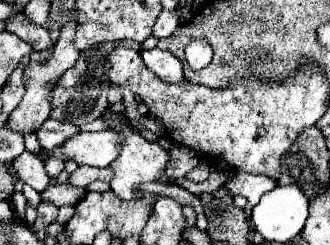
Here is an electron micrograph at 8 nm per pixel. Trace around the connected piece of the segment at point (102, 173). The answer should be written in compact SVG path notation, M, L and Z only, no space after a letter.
M78 166L78 170L70 176L70 184L72 186L80 186L86 188L90 182L94 180L102 180L102 182L110 182L112 178L112 168L92 168L92 166Z

